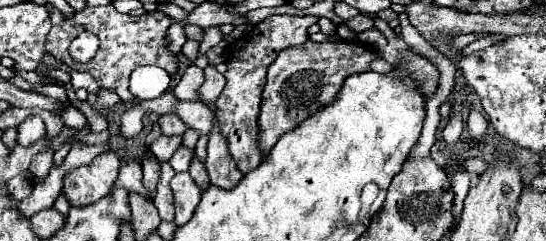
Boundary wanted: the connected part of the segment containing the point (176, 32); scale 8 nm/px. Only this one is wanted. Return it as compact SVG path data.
M172 24L172 26L168 28L166 38L168 38L168 48L174 50L174 54L180 54L180 50L182 50L182 46L184 46L184 42L186 42L186 36L184 36L184 32L182 32L182 24Z

